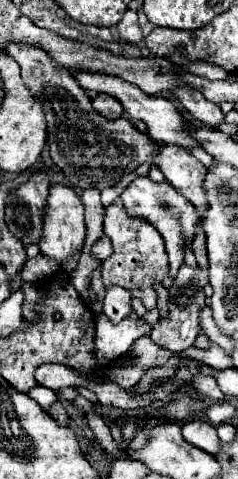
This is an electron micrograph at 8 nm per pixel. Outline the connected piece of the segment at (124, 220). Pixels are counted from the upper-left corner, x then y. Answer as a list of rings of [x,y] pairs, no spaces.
[[[115,198],[115,202],[107,208],[103,226],[105,226],[105,234],[111,238],[111,244],[113,244],[113,254],[101,266],[105,286],[125,288],[131,292],[133,298],[141,298],[147,310],[153,310],[157,304],[157,294],[153,290],[153,278],[161,280],[163,274],[169,272],[169,260],[167,260],[161,234],[145,218],[129,216],[119,198]]]

